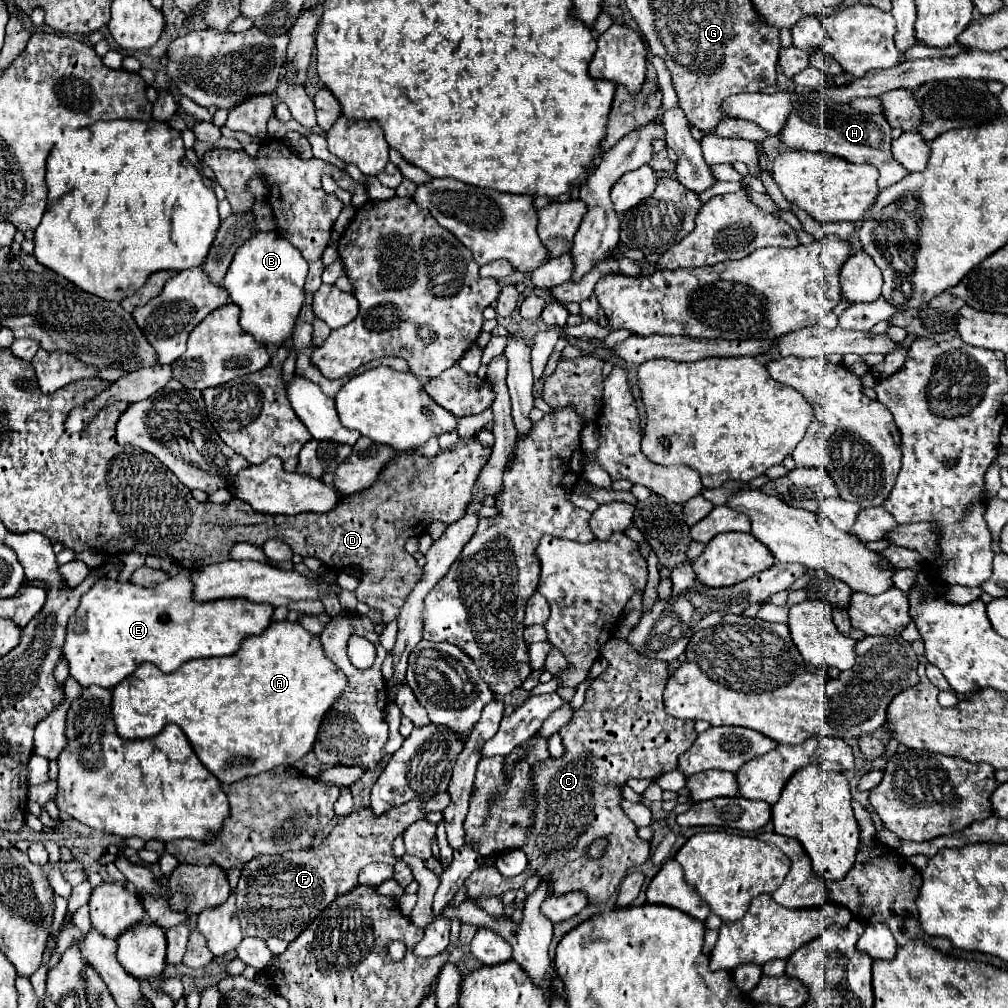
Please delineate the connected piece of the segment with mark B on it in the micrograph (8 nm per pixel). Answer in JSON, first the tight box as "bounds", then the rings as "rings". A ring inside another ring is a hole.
{"bounds":[222,231,308,345],"rings":[[[256,231],[246,245],[236,251],[222,283],[230,299],[240,305],[242,329],[264,345],[282,345],[292,335],[294,321],[304,303],[306,273],[308,263],[278,231]]]}

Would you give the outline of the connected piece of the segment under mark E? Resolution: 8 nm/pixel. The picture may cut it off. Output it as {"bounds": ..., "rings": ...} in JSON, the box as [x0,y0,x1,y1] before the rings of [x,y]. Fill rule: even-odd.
{"bounds":[64,567,274,689],"rings":[[[182,567],[174,577],[156,587],[138,587],[130,581],[120,583],[108,577],[94,583],[94,587],[82,595],[80,607],[68,623],[64,657],[70,663],[70,675],[82,687],[100,685],[106,689],[114,689],[122,679],[132,675],[140,663],[154,663],[164,673],[174,673],[182,663],[190,659],[236,653],[244,637],[262,633],[272,621],[274,607],[264,603],[250,603],[248,599],[218,599],[210,603],[198,603],[194,599],[192,585],[194,583],[190,583],[190,571]]]}

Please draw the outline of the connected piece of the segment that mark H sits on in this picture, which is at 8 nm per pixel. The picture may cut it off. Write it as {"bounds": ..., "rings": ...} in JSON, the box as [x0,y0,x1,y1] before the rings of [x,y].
{"bounds":[780,91,908,189],"rings":[[[820,91],[806,93],[806,99],[796,103],[782,133],[780,139],[792,147],[792,149],[804,149],[804,151],[824,151],[836,157],[842,157],[850,163],[870,163],[878,167],[880,171],[880,189],[890,187],[904,179],[908,173],[906,169],[892,159],[890,155],[890,125],[882,115],[868,115],[858,113],[850,105],[832,105],[824,99]]]}

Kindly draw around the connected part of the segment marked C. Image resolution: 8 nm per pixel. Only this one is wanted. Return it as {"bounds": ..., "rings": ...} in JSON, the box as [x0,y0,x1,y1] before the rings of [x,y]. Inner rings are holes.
{"bounds":[466,639,696,903],"rings":[[[610,639],[600,649],[602,657],[610,661],[610,667],[592,681],[592,685],[586,691],[584,705],[574,713],[574,719],[566,727],[562,727],[560,737],[566,745],[566,755],[560,759],[546,759],[544,763],[538,763],[534,767],[534,785],[536,785],[536,821],[530,831],[530,863],[528,869],[514,877],[506,879],[500,875],[496,865],[482,865],[470,879],[466,879],[466,889],[470,899],[476,899],[480,895],[502,895],[510,889],[520,889],[524,881],[532,875],[552,875],[554,879],[554,895],[570,893],[570,891],[584,891],[588,895],[590,903],[602,903],[606,901],[620,881],[634,869],[640,867],[650,857],[650,843],[642,841],[636,835],[636,825],[624,815],[620,809],[620,785],[630,778],[648,779],[660,777],[668,771],[674,771],[678,765],[678,755],[684,753],[696,739],[694,721],[682,721],[664,711],[662,705],[662,691],[668,681],[668,663],[660,659],[646,659],[646,655],[634,655],[630,651],[630,643],[626,639]],[[606,837],[610,845],[606,847],[606,853],[602,859],[586,859],[584,851],[586,847],[598,839]]]}

